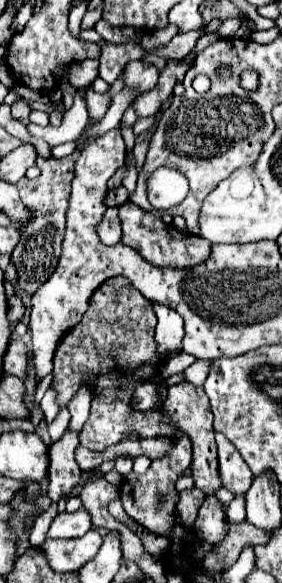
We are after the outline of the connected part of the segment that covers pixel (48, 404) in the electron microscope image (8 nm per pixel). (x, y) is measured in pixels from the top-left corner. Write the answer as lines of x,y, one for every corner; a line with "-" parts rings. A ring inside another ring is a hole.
47,389
45,397
41,399
41,409
43,409
45,421
47,421
47,423
53,423
53,419
55,419
57,413
59,413
59,407
57,407
57,403
55,403
55,393
53,393
53,389

